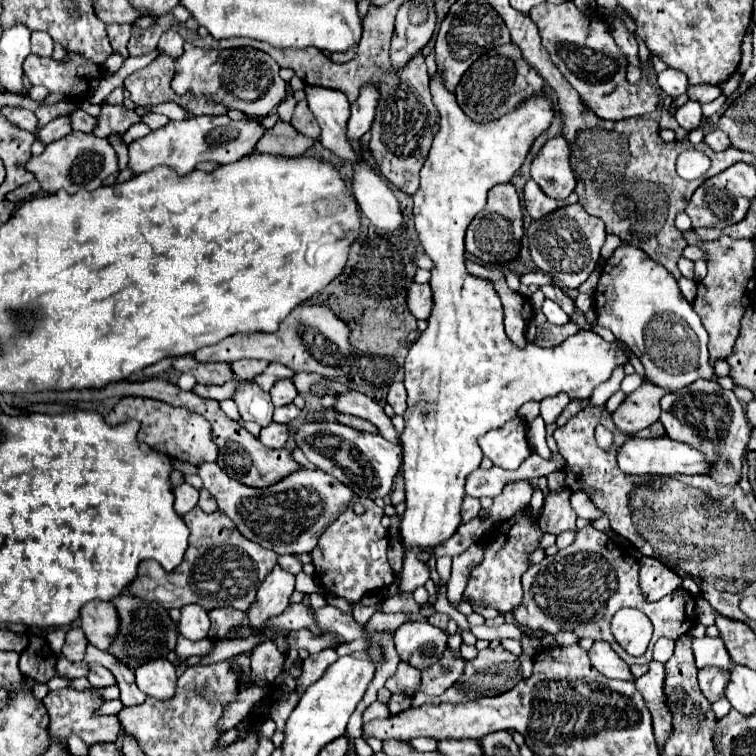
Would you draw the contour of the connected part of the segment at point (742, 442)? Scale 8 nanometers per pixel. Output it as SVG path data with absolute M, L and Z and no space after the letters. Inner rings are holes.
M696 380L678 392L668 392L660 400L660 406L660 422L664 424L666 434L672 440L692 444L692 448L696 448L698 452L708 454L708 460L716 464L716 472L712 472L710 476L716 484L738 486L742 478L742 458L752 428L734 392L720 388L716 380Z

